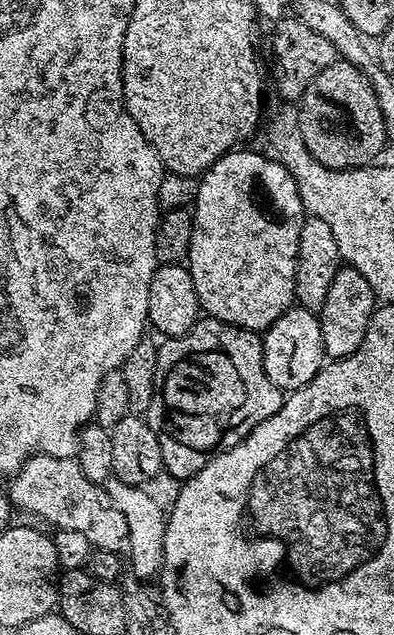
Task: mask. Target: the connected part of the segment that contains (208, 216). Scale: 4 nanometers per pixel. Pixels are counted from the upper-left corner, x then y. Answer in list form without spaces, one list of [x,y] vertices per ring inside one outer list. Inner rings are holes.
[[[249,147],[225,153],[198,180],[197,200],[191,209],[193,234],[187,268],[191,279],[195,279],[202,310],[208,316],[241,329],[264,331],[294,304],[299,231],[307,214],[299,199],[299,187],[295,187],[295,179],[285,166],[264,152],[252,153],[245,148]]]

